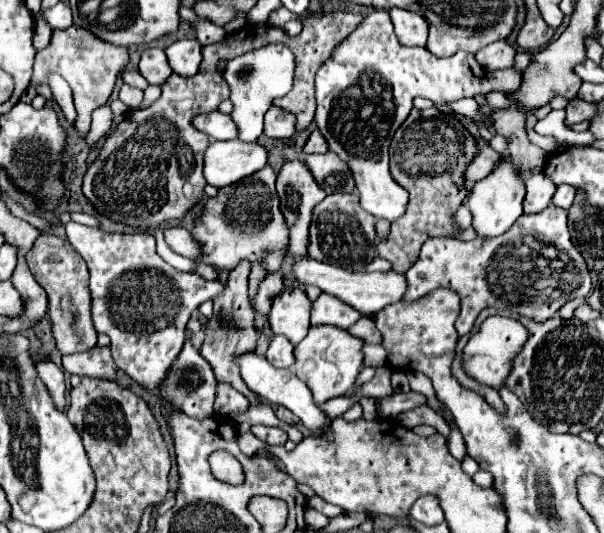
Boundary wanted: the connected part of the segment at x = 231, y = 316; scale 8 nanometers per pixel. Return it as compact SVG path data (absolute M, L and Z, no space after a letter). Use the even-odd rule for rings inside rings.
M242 260L228 276L226 290L220 298L214 298L214 314L204 324L204 344L200 346L200 354L210 362L214 376L218 382L228 382L238 392L250 392L248 386L244 386L244 380L240 378L238 358L244 354L250 354L256 350L260 330L254 326L254 310L250 306L248 298L248 274L250 274L250 262Z

